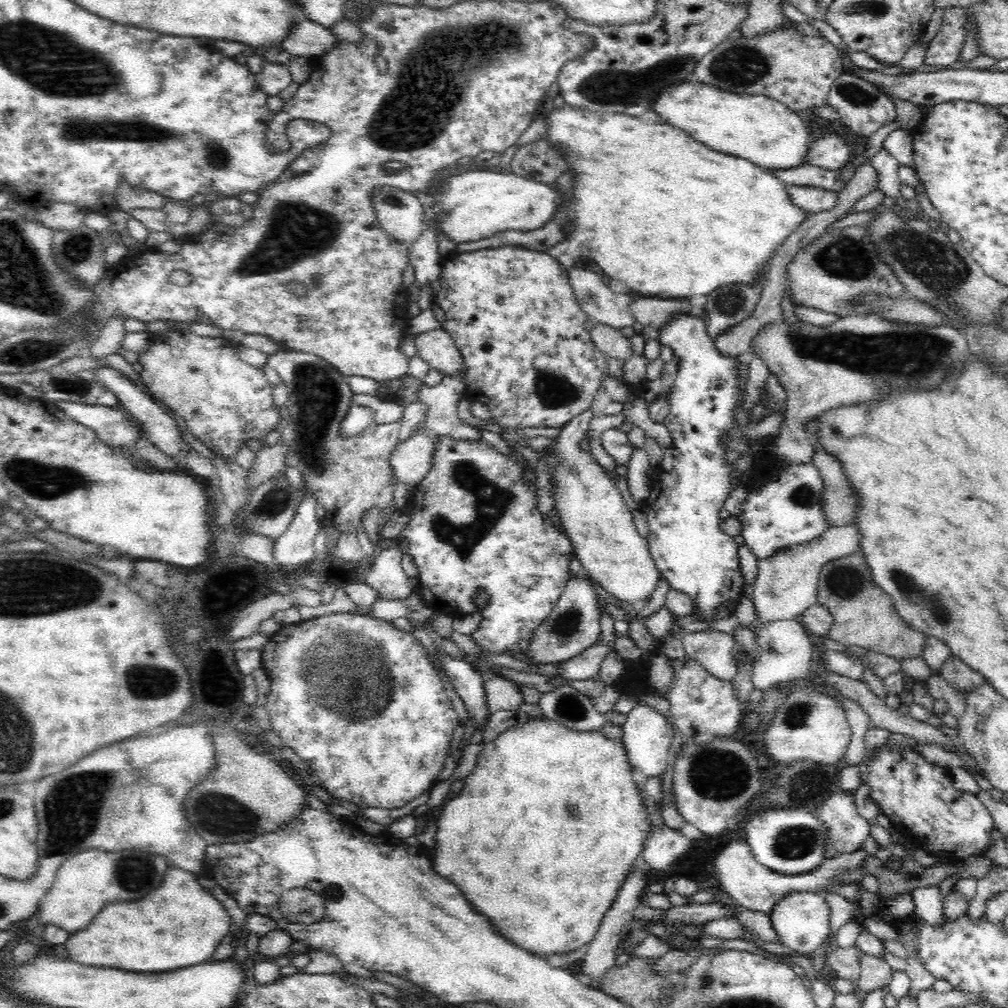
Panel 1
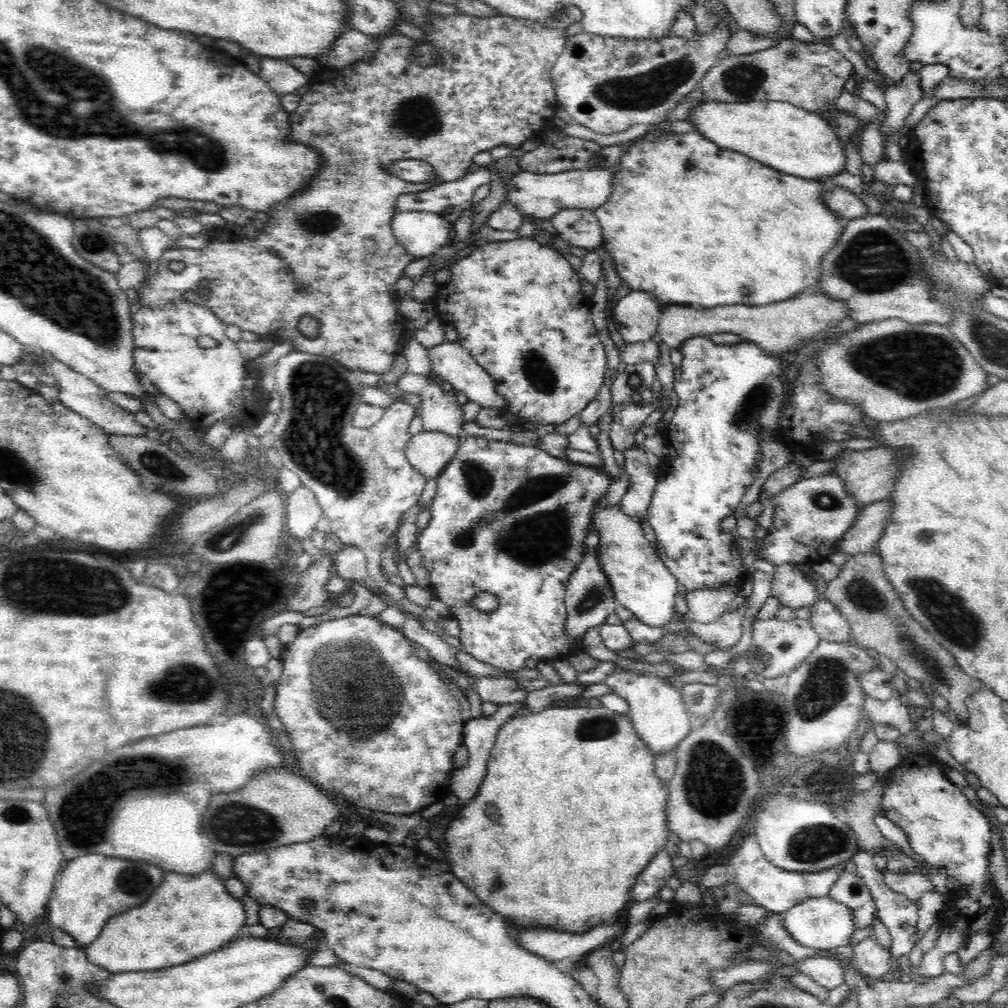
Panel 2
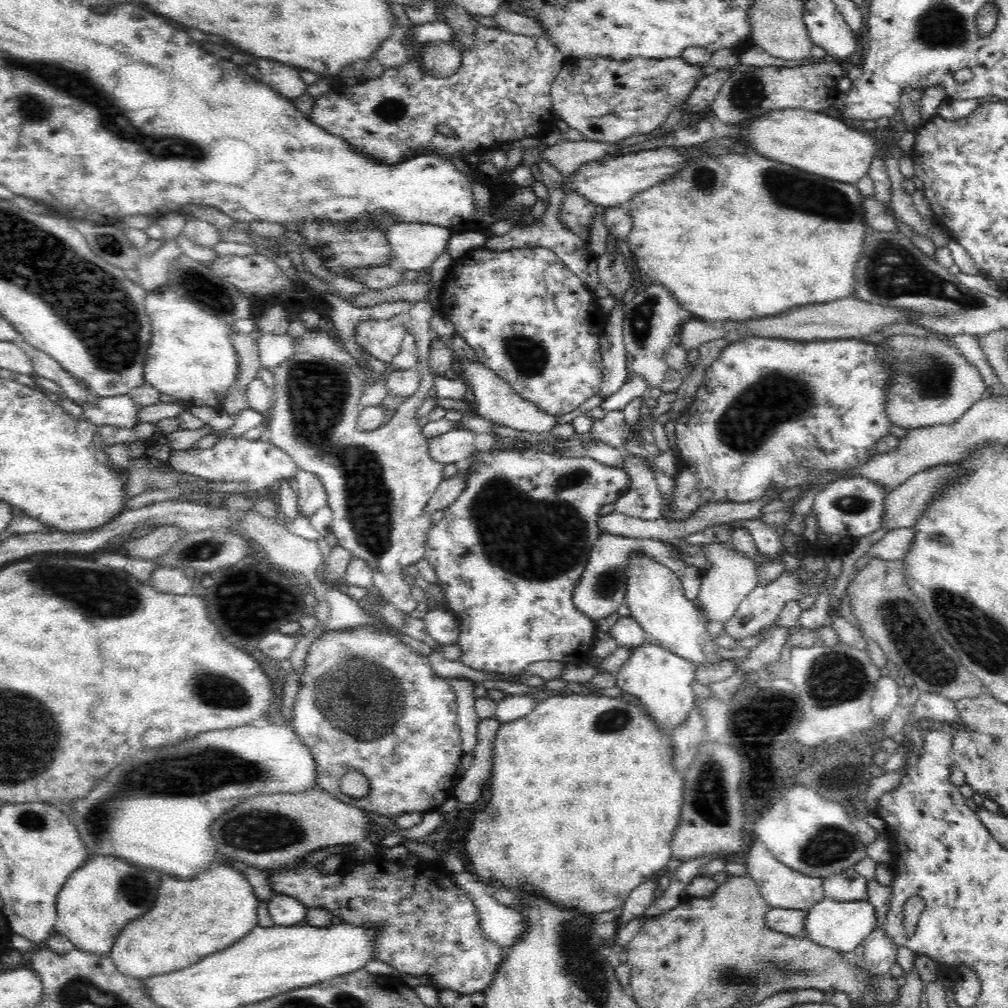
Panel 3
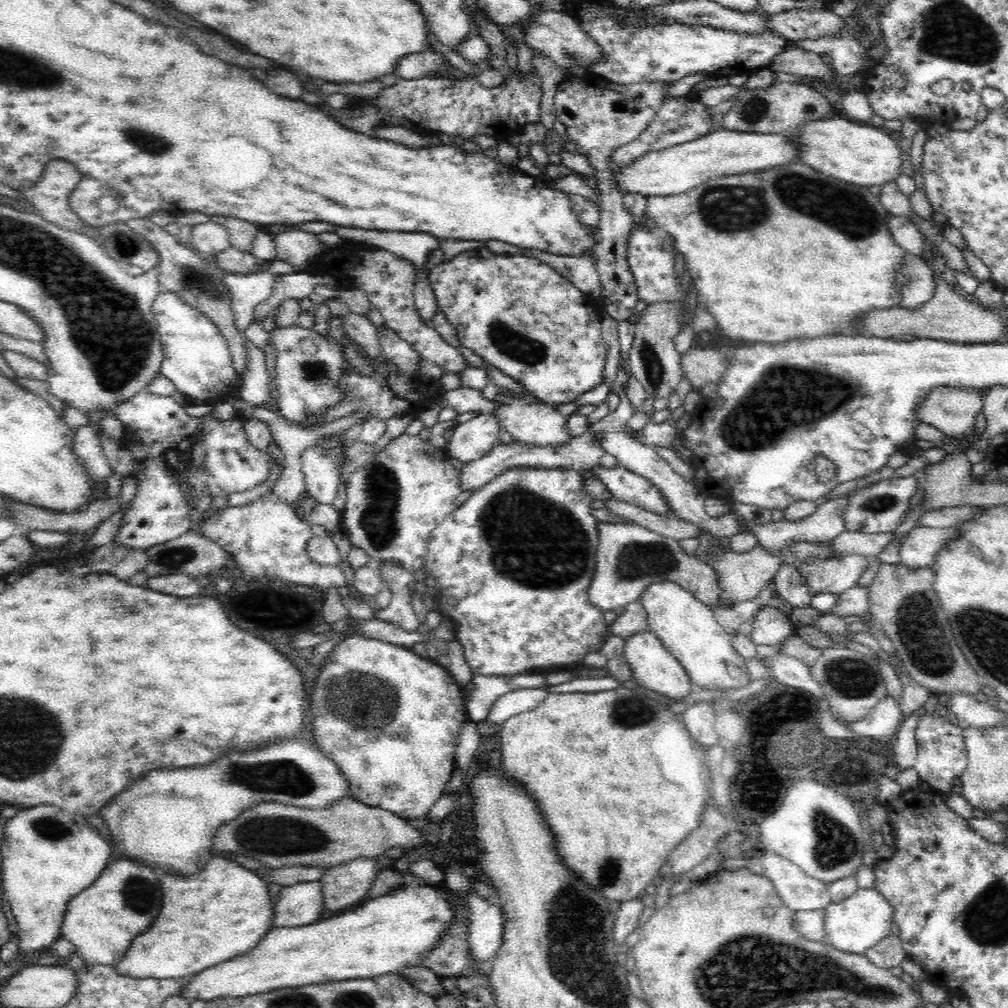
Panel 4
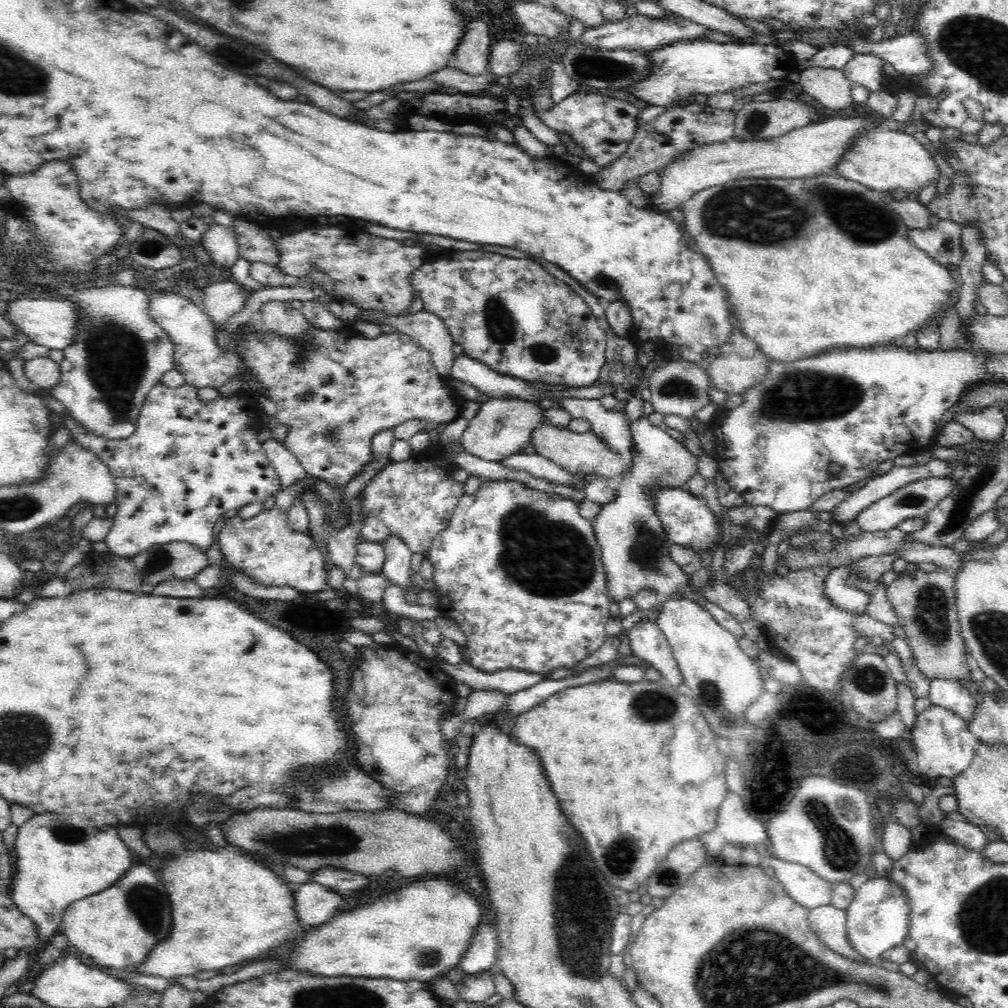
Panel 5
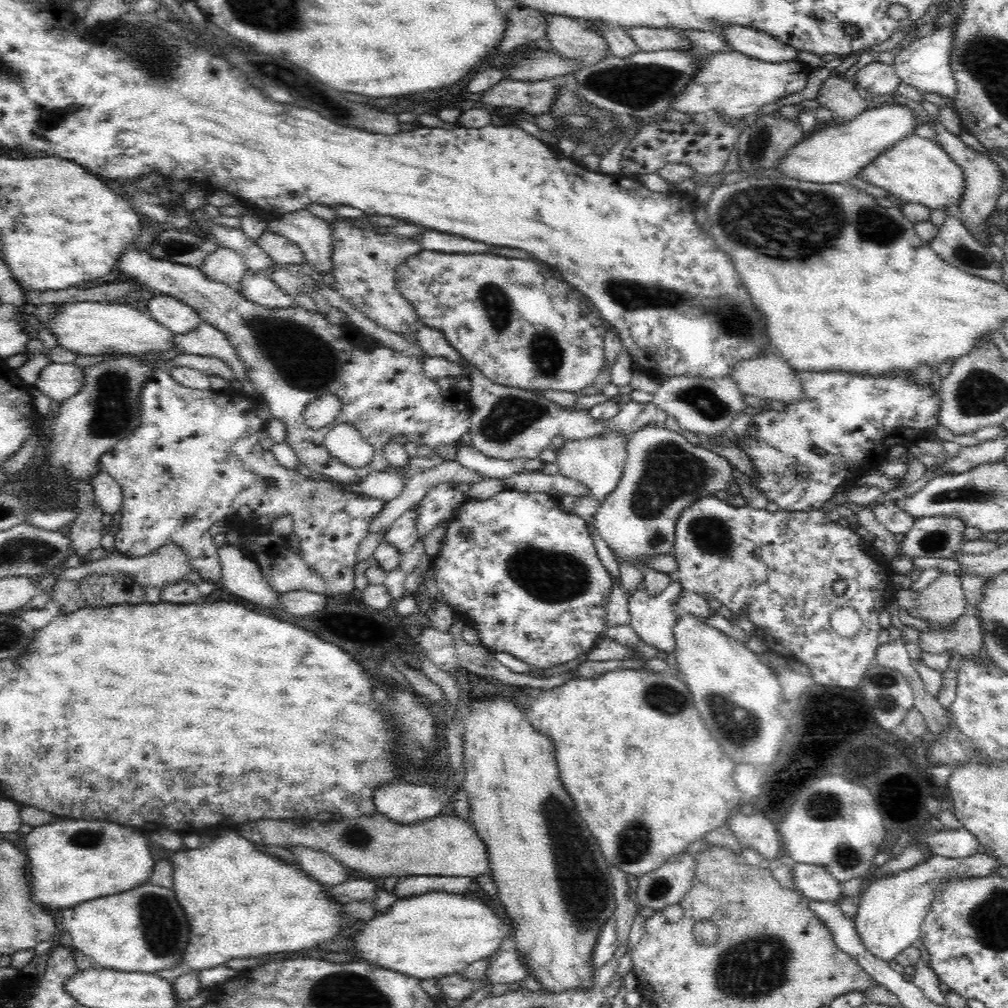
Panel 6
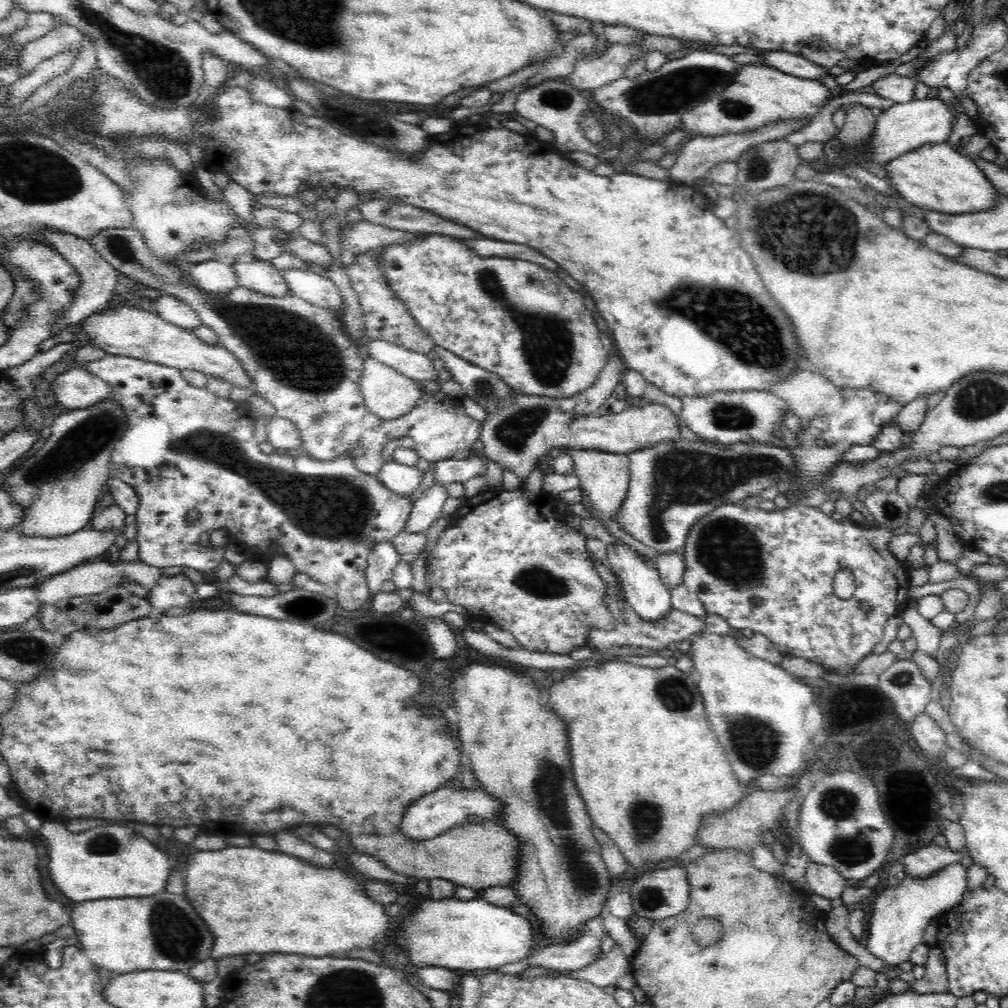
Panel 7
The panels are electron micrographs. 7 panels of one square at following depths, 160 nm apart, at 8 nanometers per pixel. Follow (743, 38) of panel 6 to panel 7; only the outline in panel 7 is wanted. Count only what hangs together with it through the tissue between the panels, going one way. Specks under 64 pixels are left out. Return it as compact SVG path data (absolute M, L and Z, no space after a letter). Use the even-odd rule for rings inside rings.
M762 50L760 55L764 57L765 64L806 80L818 80L822 83L822 78L828 74L828 67L814 64L803 56L785 50Z

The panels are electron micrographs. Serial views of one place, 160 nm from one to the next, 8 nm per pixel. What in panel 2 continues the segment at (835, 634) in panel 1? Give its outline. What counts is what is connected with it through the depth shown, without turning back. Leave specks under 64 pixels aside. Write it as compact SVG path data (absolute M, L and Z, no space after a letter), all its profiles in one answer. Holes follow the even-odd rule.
M871 551L858 553L852 555L840 569L840 574L828 582L825 598L834 603L850 623L850 640L860 647L874 648L880 655L894 660L897 668L910 678L924 682L944 697L954 714L958 715L958 720L965 722L968 719L966 699L984 688L985 684L966 674L955 656L926 631L918 620L910 616L902 603L902 597L884 573L882 557Z

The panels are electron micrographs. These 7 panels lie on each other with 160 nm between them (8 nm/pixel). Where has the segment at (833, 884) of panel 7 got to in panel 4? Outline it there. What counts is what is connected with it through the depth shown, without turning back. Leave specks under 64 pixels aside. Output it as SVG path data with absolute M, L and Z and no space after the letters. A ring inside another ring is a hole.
M770 849L760 850L764 875L774 883L782 903L793 911L824 909L832 904L828 883L808 876L796 864Z

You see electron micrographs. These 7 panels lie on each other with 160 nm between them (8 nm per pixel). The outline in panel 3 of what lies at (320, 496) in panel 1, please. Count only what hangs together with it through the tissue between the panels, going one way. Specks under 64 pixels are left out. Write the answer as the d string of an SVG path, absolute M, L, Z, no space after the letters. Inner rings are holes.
M422 300L414 303L414 306L410 308L408 313L403 313L400 317L403 319L406 330L415 336L415 344L417 345L417 351L419 359L416 363L417 372L422 377L422 382L420 384L419 390L412 394L412 396L406 398L399 406L397 411L393 416L390 416L390 420L386 420L386 424L382 424L380 428L374 428L373 431L370 432L360 432L358 430L358 417L360 411L360 398L363 393L364 383L360 378L356 377L356 374L353 374L349 367L343 364L340 364L332 359L315 357L314 355L310 355L306 353L303 349L296 350L295 353L282 362L282 364L278 365L278 368L274 371L275 382L274 382L274 390L272 393L274 394L274 398L272 399L273 403L268 411L268 416L270 416L270 420L267 423L267 429L270 431L269 441L274 443L274 446L280 448L280 450L286 452L286 454L290 455L292 459L294 459L294 464L299 469L304 469L304 471L308 471L310 473L314 473L314 475L318 476L318 479L322 480L322 485L324 485L324 490L326 491L326 498L328 499L328 505L331 508L333 520L331 523L330 531L336 535L337 544L350 551L353 556L357 556L358 558L362 558L365 560L372 569L373 576L373 587L378 588L380 590L380 594L392 604L395 604L398 609L400 609L403 613L414 612L416 607L418 606L418 602L412 597L412 590L410 589L410 585L408 585L404 581L406 568L408 566L412 566L412 564L416 564L422 558L425 558L425 548L426 548L426 536L428 536L428 532L432 532L434 530L438 530L439 527L434 527L432 524L432 518L428 513L424 513L426 510L426 506L430 502L430 498L436 494L436 490L438 490L438 486L445 479L444 478L444 466L445 464L436 462L436 460L430 457L430 453L428 453L428 438L424 436L422 433L422 427L418 425L418 418L416 417L416 412L420 406L422 406L422 402L426 398L430 389L432 389L434 385L435 376L431 368L430 364L430 342L432 342L432 338L435 334L430 327L430 320L432 320L432 316L435 315L434 307L432 307L426 300Z

